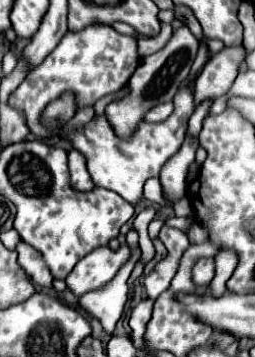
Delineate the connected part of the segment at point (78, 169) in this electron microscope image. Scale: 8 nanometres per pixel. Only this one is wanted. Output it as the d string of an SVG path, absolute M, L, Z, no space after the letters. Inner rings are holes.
M69 150L67 152L67 160L69 160L69 182L75 190L79 192L89 192L95 188L95 184L91 182L91 176L85 170L85 162L83 156L77 150Z

